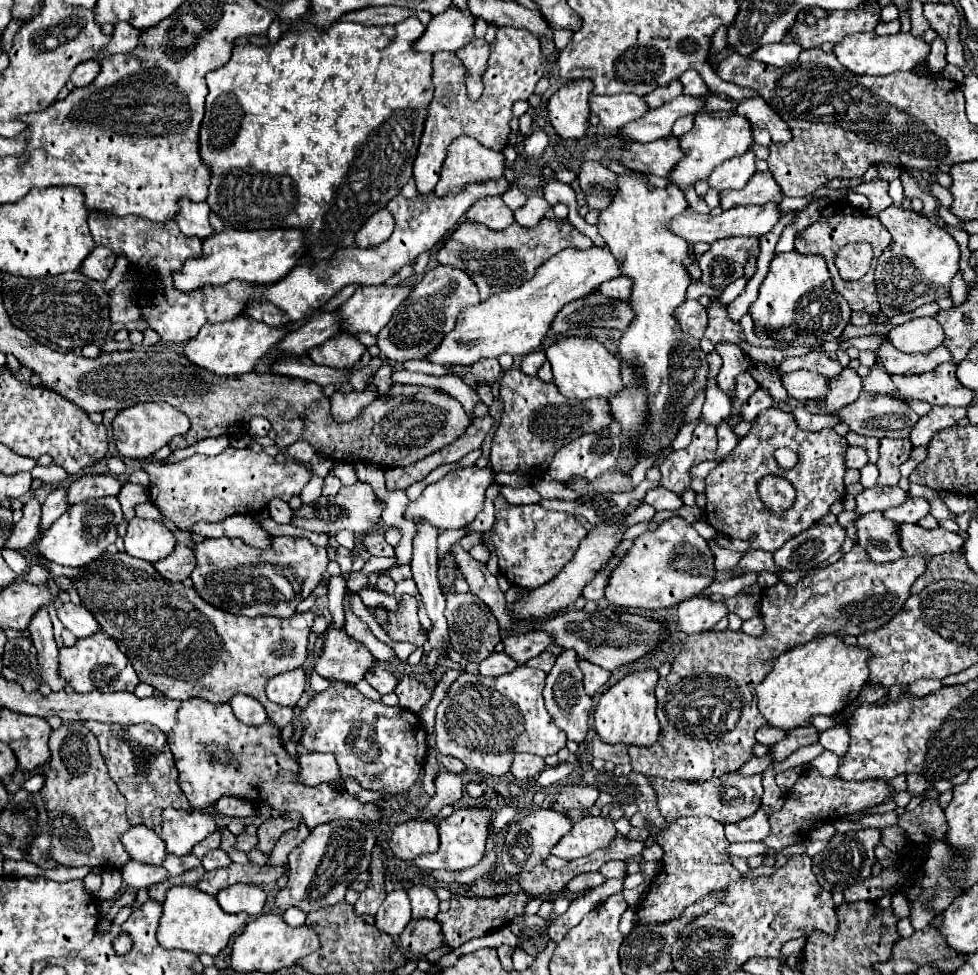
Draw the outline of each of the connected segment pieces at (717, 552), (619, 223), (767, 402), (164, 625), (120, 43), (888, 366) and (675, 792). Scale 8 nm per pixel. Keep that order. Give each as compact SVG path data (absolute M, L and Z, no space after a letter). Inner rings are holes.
M710 542L710 548L712 548L712 552L714 552L714 558L716 558L716 570L734 574L734 570L738 568L738 562L742 560L742 554L744 554L744 552L726 550L726 548L720 548L720 546L716 546L714 542Z
M642 172L622 174L616 182L616 194L612 204L600 212L598 232L606 240L616 258L622 258L622 274L632 278L632 310L636 318L624 332L618 356L622 362L624 386L632 386L636 374L644 376L648 388L650 428L640 438L638 460L648 454L670 446L682 428L682 406L688 404L698 390L706 388L708 362L700 350L700 342L680 330L680 324L672 318L672 312L686 300L686 288L690 286L690 274L684 266L688 258L688 244L670 232L668 222L688 208L684 194L678 186L656 188L648 184ZM674 400L678 406L674 406Z
M758 388L750 398L748 398L748 402L742 406L742 410L740 410L740 416L742 416L742 420L746 420L746 422L750 422L760 410L764 410L764 408L770 408L772 406L772 400L770 400L770 392L766 390L766 388Z
M118 552L114 556L102 554L102 558L88 564L86 570L76 576L74 588L80 594L84 606L94 614L102 630L128 656L140 680L146 684L152 684L164 696L172 700L202 698L212 704L224 704L224 702L230 702L234 694L242 692L256 698L260 704L264 704L269 719L278 728L283 729L290 723L293 710L270 702L264 694L264 688L272 676L294 670L304 664L306 644L308 644L310 628L314 622L314 614L310 610L296 612L290 618L234 616L204 602L194 588L186 588L184 584L168 582L166 578L158 576L158 572L150 562L132 558L124 552Z
M118 22L114 26L114 34L112 34L112 40L110 44L106 46L106 50L102 48L98 54L96 54L96 60L104 58L104 56L112 56L112 54L118 54L118 52L130 52L138 46L138 38L140 38L140 30L136 30L134 26L130 26L128 22Z
M882 336L882 344L876 350L876 362L882 364L882 368L890 376L894 374L915 375L930 372L944 362L952 362L952 354L950 350L946 350L946 346L938 346L930 354L906 354L906 352L896 350L892 342L886 336Z
M730 772L702 784L684 782L684 780L664 780L664 778L652 778L650 782L658 794L658 808L666 818L666 822L674 822L682 816L696 816L696 814L708 814L710 818L722 824L740 822L758 810L760 796L762 796L760 774L744 778L744 776L738 776L736 772Z

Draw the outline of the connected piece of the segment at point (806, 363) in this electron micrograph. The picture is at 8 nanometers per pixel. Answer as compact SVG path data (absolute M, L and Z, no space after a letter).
M810 352L806 356L798 356L798 358L786 358L778 370L780 374L786 374L786 372L792 372L792 370L798 370L798 368L806 368L806 370L812 370L812 372L818 372L822 376L838 376L844 368L836 362L836 360L830 360L826 354L822 352Z

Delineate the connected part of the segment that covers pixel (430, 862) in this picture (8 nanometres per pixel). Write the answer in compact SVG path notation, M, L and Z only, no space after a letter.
M458 808L444 818L444 828L440 826L440 848L434 854L424 854L416 858L412 864L428 870L466 870L476 866L484 858L484 846L490 834L492 816L494 810L490 808Z

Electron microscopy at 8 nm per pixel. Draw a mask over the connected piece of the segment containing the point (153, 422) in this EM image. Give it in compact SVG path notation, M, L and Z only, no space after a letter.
M164 402L136 404L132 408L118 412L118 416L112 422L114 442L116 442L116 448L120 450L120 454L138 458L138 460L150 458L156 450L166 446L174 436L186 434L188 428L190 428L190 420L186 418L186 414L174 410L170 404L164 404Z

